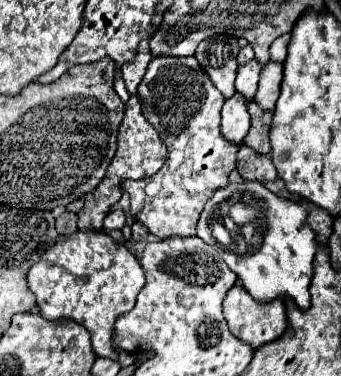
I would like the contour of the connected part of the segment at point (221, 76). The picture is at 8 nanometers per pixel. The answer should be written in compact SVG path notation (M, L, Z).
M214 35L204 41L200 41L196 49L196 59L204 67L204 71L210 75L212 83L222 91L222 95L228 99L234 95L234 79L238 73L238 41L236 37L228 35Z

